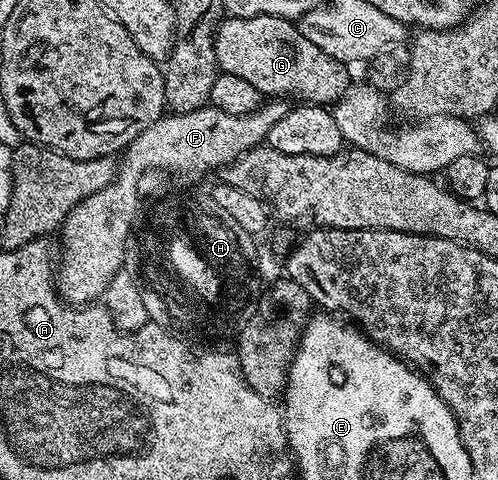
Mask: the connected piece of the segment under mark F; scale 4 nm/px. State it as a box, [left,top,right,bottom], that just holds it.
[54,98,290,306]

